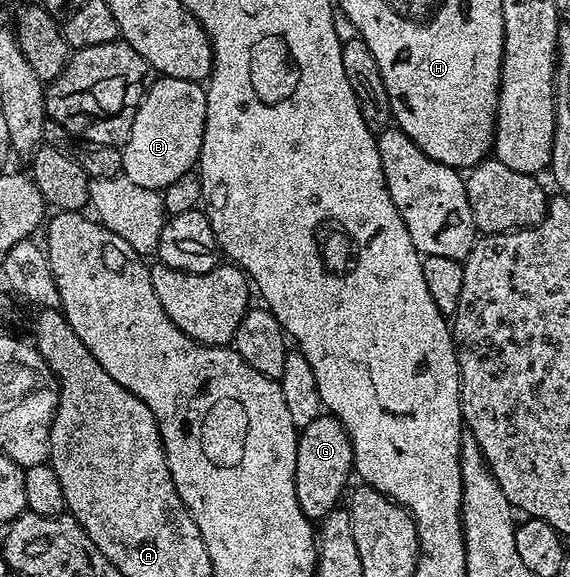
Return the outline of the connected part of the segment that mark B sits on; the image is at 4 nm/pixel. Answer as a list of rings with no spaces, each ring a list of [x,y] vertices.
[[[163,75],[155,78],[153,82],[147,86],[146,94],[142,97],[142,102],[138,104],[136,109],[136,117],[132,121],[132,133],[128,137],[128,141],[122,144],[120,150],[122,153],[122,175],[128,181],[134,182],[136,185],[143,186],[144,189],[154,192],[161,192],[168,185],[172,185],[172,181],[176,181],[180,177],[191,174],[195,170],[198,155],[202,152],[202,142],[204,141],[204,129],[206,128],[206,89],[202,83],[193,83],[187,79],[177,79],[176,77],[168,77]]]

